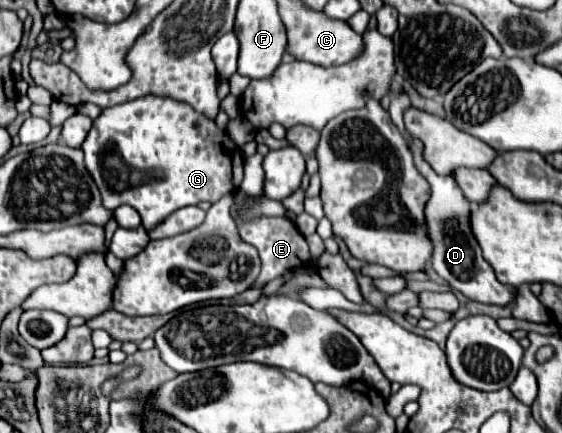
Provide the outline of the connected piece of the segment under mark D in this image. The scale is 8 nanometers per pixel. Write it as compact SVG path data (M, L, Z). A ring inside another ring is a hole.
M401 90L399 94L395 94L391 98L391 108L389 108L389 114L391 114L391 120L393 124L401 130L401 134L405 136L405 140L409 142L411 146L411 152L415 156L415 166L419 168L419 172L423 172L423 176L429 180L431 188L433 188L433 194L431 194L431 200L427 202L427 208L425 208L425 216L427 216L427 226L429 226L429 234L431 234L431 242L435 244L433 248L433 266L437 270L437 274L441 278L445 278L451 288L463 292L469 300L477 300L477 302L483 302L483 304L495 304L495 306L509 306L511 302L515 302L515 296L517 296L517 288L511 288L511 286L505 286L501 284L497 278L495 278L495 272L493 268L483 260L481 252L479 252L479 244L471 232L471 226L469 226L469 212L471 212L471 204L469 200L459 192L459 186L455 184L455 180L451 180L451 176L439 176L433 172L431 166L427 166L427 162L423 160L421 156L421 142L419 140L413 140L407 130L405 130L405 124L403 124L403 112L405 108L409 108L409 98L407 94Z

